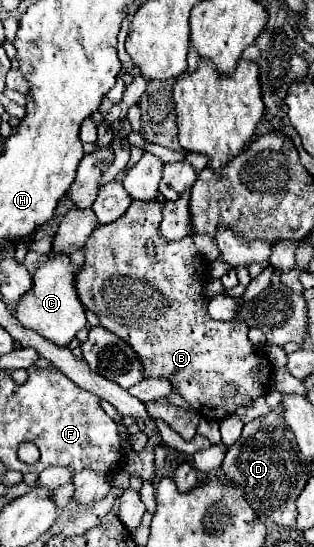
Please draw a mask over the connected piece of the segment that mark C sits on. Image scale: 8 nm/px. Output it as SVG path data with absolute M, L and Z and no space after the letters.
M54 255L40 263L34 275L34 287L18 301L16 319L26 327L36 331L38 335L46 337L48 341L56 343L58 347L66 347L80 329L86 327L84 305L80 303L74 287L76 271L70 269L68 255Z

